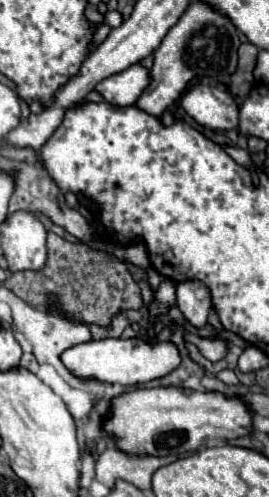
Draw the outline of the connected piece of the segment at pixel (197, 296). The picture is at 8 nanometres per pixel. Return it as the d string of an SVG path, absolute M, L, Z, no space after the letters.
M184 281L178 285L176 289L178 295L178 309L184 313L184 317L194 325L194 327L204 327L206 325L206 317L212 309L212 301L210 301L210 291L206 289L206 285L202 285L200 281Z

